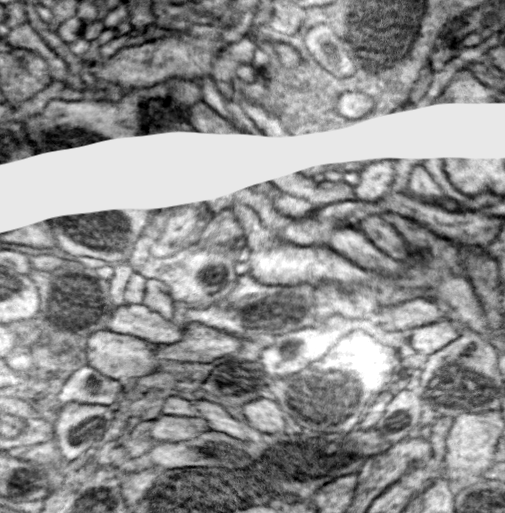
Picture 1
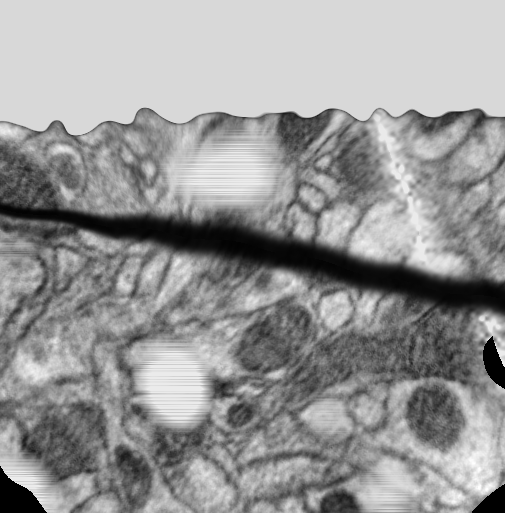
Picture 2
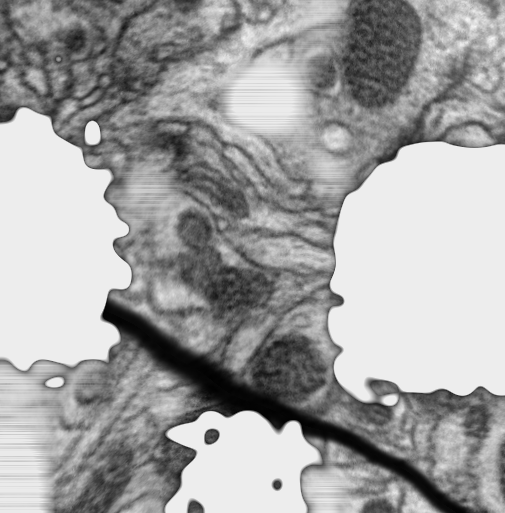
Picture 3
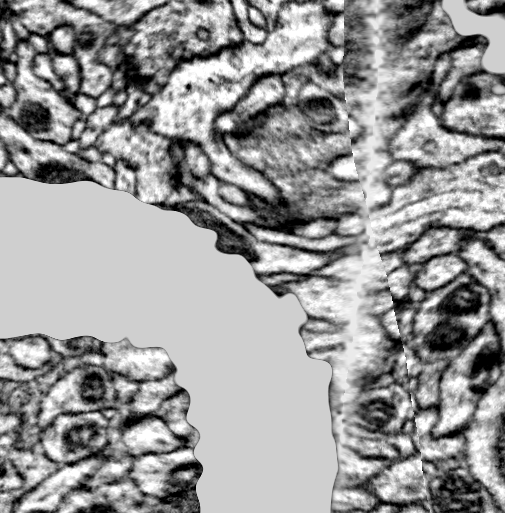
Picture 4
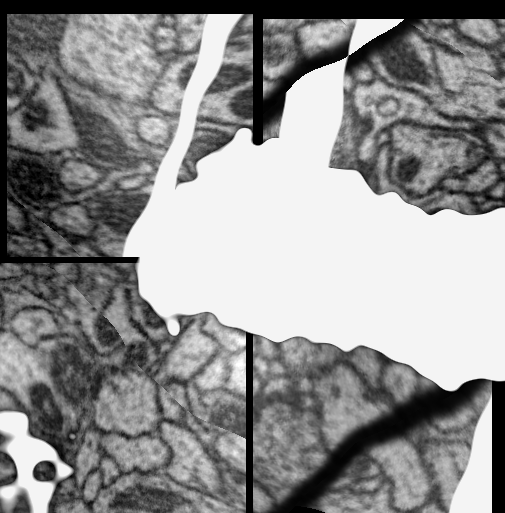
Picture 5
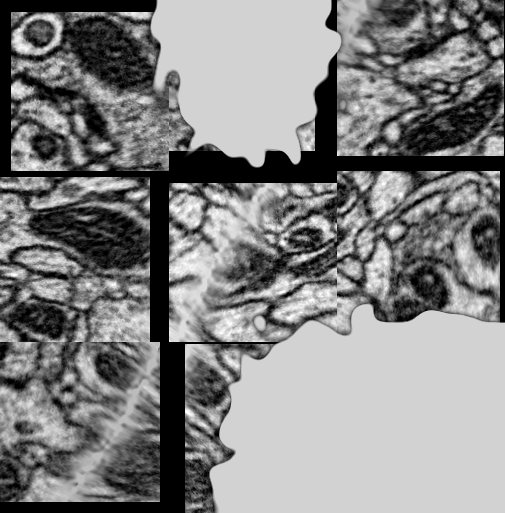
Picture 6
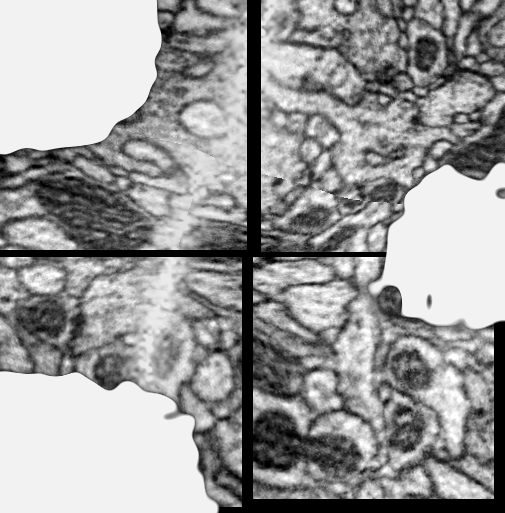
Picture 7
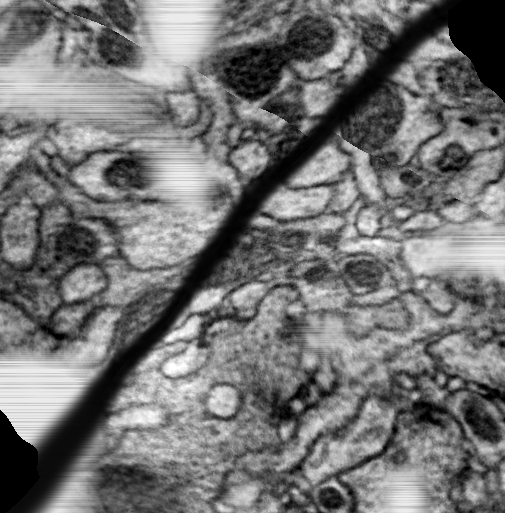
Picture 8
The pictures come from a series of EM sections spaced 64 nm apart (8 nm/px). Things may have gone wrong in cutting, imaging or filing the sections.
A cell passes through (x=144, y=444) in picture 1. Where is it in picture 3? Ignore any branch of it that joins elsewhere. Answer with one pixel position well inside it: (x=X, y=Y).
(x=139, y=403)

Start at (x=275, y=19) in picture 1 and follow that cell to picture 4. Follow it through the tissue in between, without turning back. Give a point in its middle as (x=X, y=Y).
(x=268, y=91)

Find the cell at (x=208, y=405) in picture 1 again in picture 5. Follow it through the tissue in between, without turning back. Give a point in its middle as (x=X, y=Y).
(x=46, y=125)

